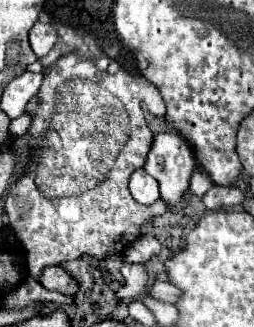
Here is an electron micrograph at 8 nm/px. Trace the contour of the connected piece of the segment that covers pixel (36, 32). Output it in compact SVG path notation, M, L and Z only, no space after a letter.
M34 23L34 27L30 29L30 45L32 51L36 53L36 57L44 57L56 43L56 29L48 23Z

